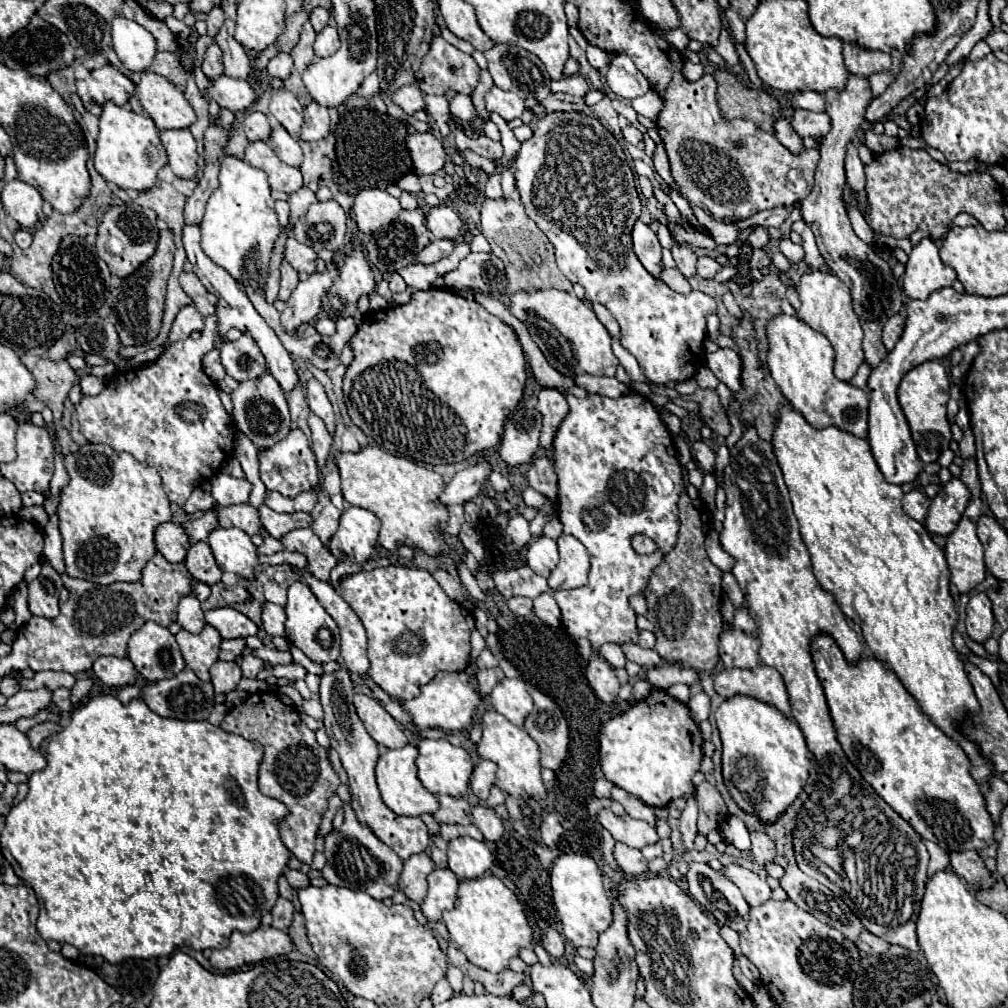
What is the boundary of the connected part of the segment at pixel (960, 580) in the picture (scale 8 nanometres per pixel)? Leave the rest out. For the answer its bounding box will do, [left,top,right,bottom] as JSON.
[945,517,985,595]

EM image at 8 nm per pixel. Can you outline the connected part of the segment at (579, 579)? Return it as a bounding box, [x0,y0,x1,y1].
[549,535,589,589]

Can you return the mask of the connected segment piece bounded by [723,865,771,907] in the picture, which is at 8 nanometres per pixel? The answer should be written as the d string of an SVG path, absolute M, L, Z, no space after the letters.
M727 865L723 867L723 873L741 889L751 907L763 905L771 899L771 887L765 881L761 881L759 875L755 875L753 871L739 865Z

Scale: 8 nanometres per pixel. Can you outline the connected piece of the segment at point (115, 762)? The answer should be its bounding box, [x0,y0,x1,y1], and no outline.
[1,695,289,963]

